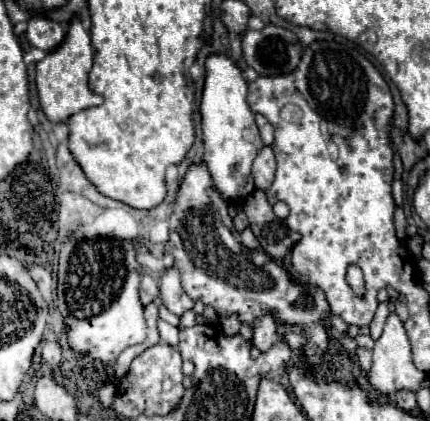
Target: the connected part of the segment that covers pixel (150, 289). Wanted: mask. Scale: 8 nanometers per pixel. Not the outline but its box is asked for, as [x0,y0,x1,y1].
[140,275,158,305]

